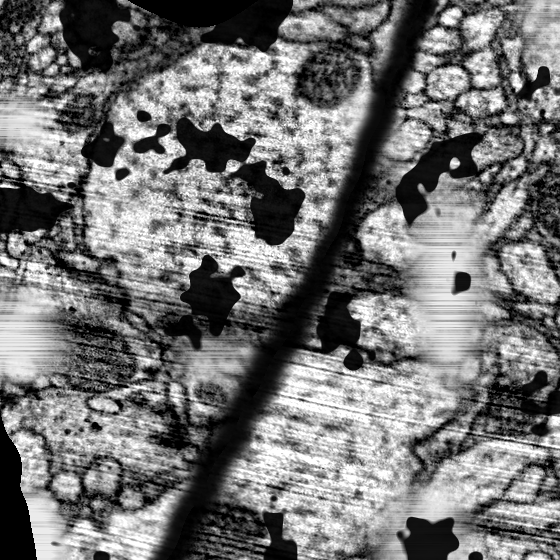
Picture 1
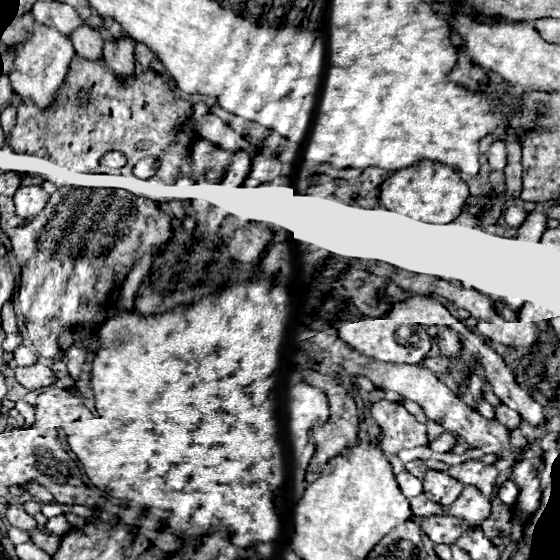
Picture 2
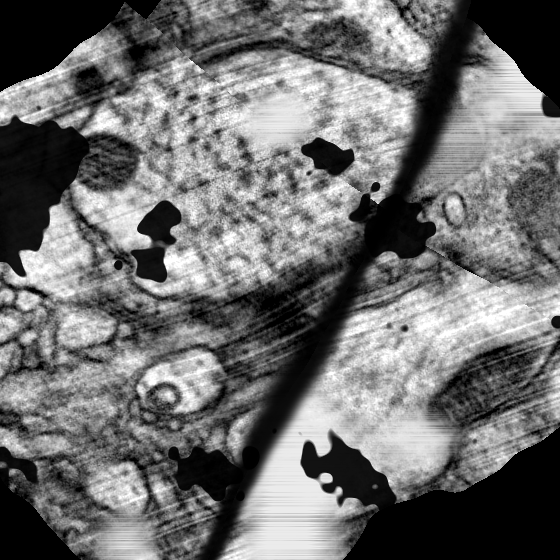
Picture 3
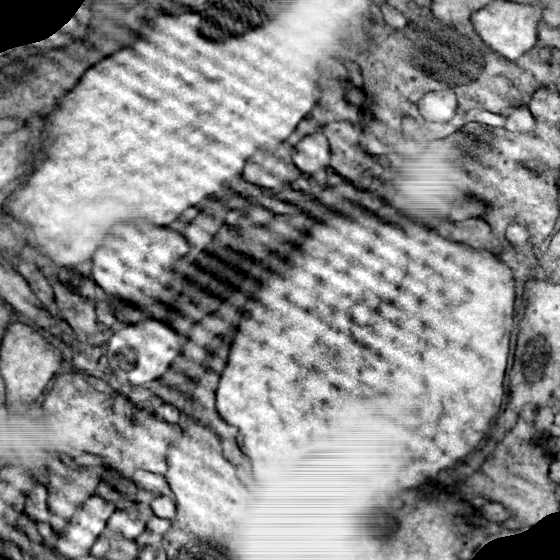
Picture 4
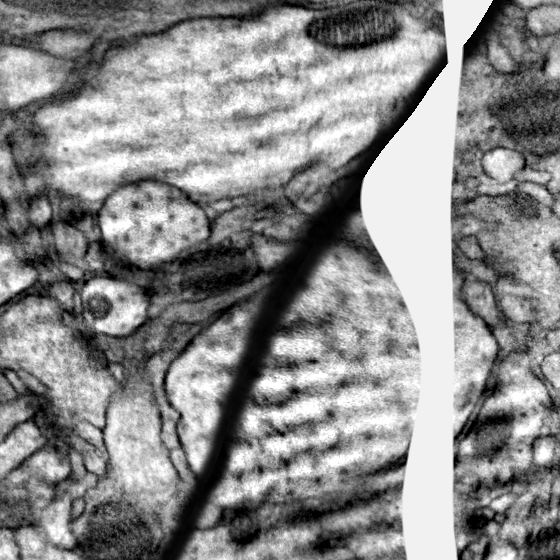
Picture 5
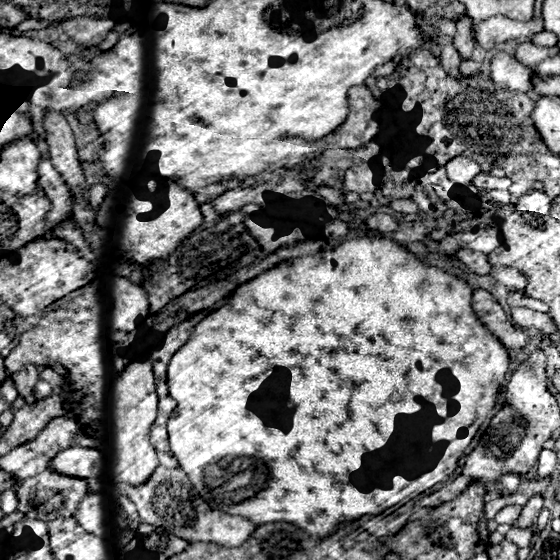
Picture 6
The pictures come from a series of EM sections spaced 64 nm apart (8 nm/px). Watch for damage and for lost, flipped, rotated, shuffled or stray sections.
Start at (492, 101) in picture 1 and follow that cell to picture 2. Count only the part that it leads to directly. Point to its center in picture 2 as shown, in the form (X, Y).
(480, 475)

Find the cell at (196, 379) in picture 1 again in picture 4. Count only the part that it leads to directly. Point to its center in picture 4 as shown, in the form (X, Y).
(348, 154)

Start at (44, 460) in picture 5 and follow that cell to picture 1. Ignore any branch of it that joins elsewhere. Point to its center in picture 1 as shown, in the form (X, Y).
(445, 81)

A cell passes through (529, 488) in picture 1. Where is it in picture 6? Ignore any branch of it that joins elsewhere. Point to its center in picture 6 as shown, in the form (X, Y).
(88, 31)

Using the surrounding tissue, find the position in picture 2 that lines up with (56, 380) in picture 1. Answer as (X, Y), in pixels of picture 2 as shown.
(65, 192)

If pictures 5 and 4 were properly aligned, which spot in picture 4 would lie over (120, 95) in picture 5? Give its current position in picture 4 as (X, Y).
(65, 158)

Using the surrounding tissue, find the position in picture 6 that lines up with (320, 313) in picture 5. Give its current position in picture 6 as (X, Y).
(385, 335)

